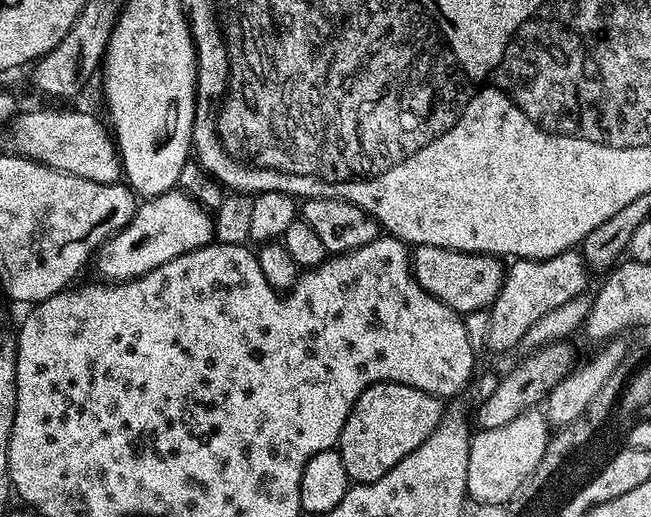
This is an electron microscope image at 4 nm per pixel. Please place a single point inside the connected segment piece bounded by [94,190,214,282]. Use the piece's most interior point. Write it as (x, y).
(164, 227)

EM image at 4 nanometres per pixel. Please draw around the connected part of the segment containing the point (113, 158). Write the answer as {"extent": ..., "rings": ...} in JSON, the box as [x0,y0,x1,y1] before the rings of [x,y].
{"extent":[11,108,122,184],"rings":[[[44,108],[41,112],[24,112],[11,121],[12,144],[17,153],[30,160],[37,160],[48,168],[69,172],[103,184],[114,184],[121,179],[122,165],[117,147],[103,126],[88,112],[59,112]]]}

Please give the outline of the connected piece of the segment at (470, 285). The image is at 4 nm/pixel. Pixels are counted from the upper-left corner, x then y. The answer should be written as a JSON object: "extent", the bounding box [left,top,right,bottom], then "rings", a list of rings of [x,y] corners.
{"extent":[415,247,506,316],"rings":[[[425,247],[417,252],[420,253],[417,256],[415,253],[415,263],[424,264],[424,268],[415,269],[417,282],[431,296],[438,298],[461,315],[466,316],[469,315],[468,312],[487,309],[495,302],[504,284],[506,268],[497,257],[485,256],[478,252],[453,252],[451,248]]]}

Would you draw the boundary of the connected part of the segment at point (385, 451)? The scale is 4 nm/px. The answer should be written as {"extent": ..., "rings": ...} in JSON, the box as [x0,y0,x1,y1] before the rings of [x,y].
{"extent":[338,384,442,484],"rings":[[[371,384],[356,400],[342,426],[338,451],[349,481],[373,484],[385,476],[406,454],[418,450],[440,425],[442,404],[429,392],[405,384]]]}

